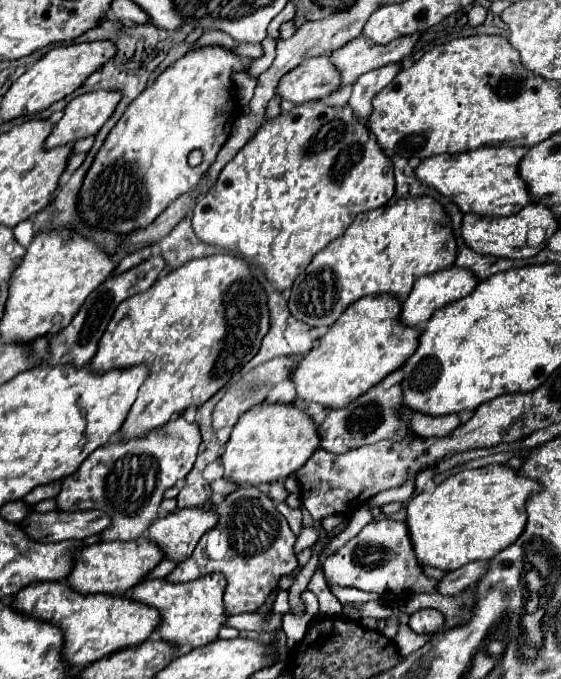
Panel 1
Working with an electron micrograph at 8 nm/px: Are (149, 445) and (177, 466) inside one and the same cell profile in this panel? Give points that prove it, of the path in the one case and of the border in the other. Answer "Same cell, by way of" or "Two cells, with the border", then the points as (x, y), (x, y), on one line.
Same cell, by way of (168, 457)

